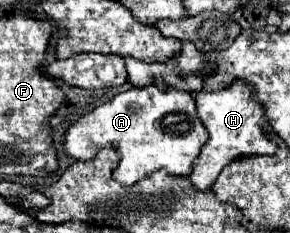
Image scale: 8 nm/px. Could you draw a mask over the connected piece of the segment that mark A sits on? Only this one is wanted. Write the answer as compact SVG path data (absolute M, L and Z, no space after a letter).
M149 85L123 91L91 113L81 115L67 127L63 147L69 157L85 161L93 159L101 147L111 145L121 155L113 177L121 185L133 185L159 169L167 169L169 175L187 175L205 141L207 131L197 117L193 95L177 89L161 91L157 85Z

